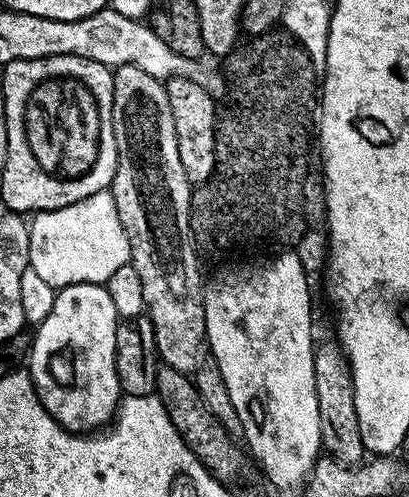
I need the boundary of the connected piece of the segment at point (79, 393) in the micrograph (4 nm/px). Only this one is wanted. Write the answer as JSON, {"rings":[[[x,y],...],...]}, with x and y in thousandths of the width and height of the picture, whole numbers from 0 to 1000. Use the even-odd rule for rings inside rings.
{"rings":[[[191,569],[188,573],[169,573],[166,577],[152,579],[137,592],[134,604],[130,606],[130,622],[122,624],[120,634],[110,638],[105,650],[93,652],[88,666],[95,668],[88,670],[86,684],[76,690],[76,738],[71,736],[71,753],[86,777],[86,787],[95,795],[100,815],[164,867],[232,871],[244,863],[259,861],[279,845],[296,801],[291,769],[286,767],[286,742],[281,740],[284,648],[281,616],[276,614],[276,602],[267,598],[259,575],[240,569]]]}

